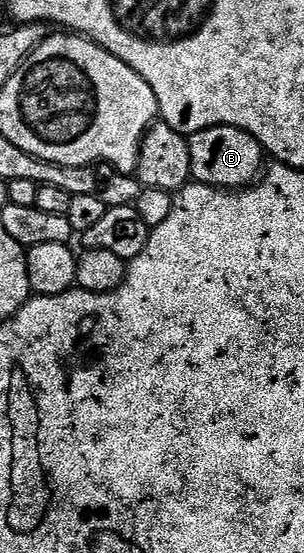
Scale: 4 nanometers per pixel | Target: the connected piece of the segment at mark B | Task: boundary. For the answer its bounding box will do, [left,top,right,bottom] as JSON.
[187,126,264,192]

